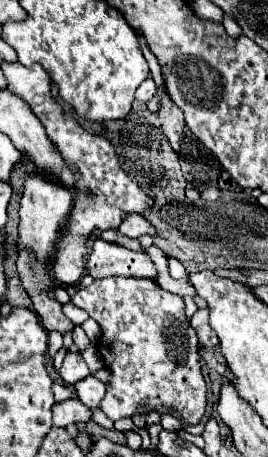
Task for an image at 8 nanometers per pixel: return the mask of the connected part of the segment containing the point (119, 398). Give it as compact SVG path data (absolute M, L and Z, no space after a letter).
M104 278L104 280L94 280L90 286L84 286L80 290L76 290L70 298L70 302L82 310L88 312L88 316L92 320L96 320L100 324L100 330L102 330L102 342L104 344L98 344L96 350L104 362L104 366L110 370L110 380L106 382L106 396L102 398L100 402L100 410L110 418L110 420L120 420L120 418L132 418L136 414L148 414L148 412L158 412L158 414L172 414L172 412L178 412L182 422L184 424L198 424L200 418L204 416L204 408L206 408L206 382L202 378L202 364L200 364L200 344L198 344L198 336L194 332L194 328L190 326L190 318L186 316L184 312L184 300L172 292L166 292L162 290L156 282L150 282L150 280L144 280L144 278Z

